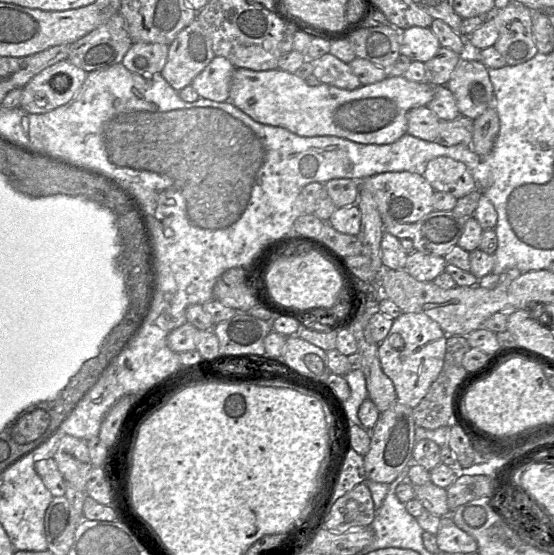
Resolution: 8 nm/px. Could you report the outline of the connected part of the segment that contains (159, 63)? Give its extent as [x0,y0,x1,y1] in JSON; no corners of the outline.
[121,43,168,77]

